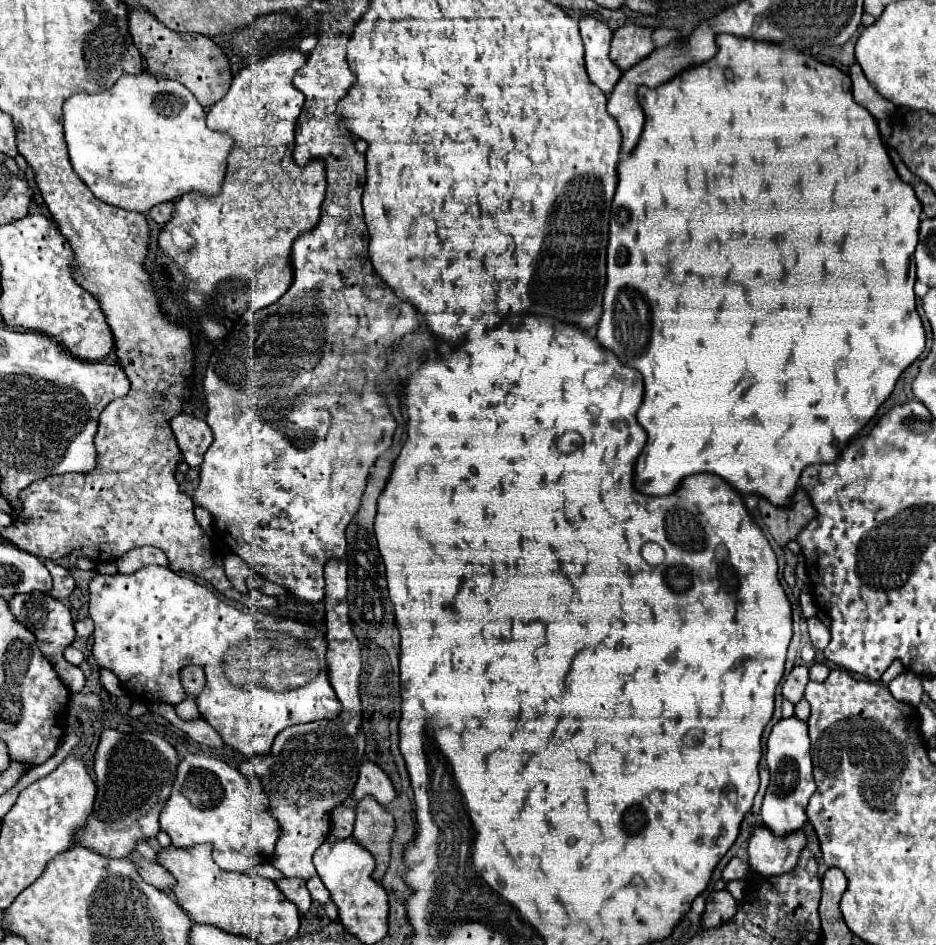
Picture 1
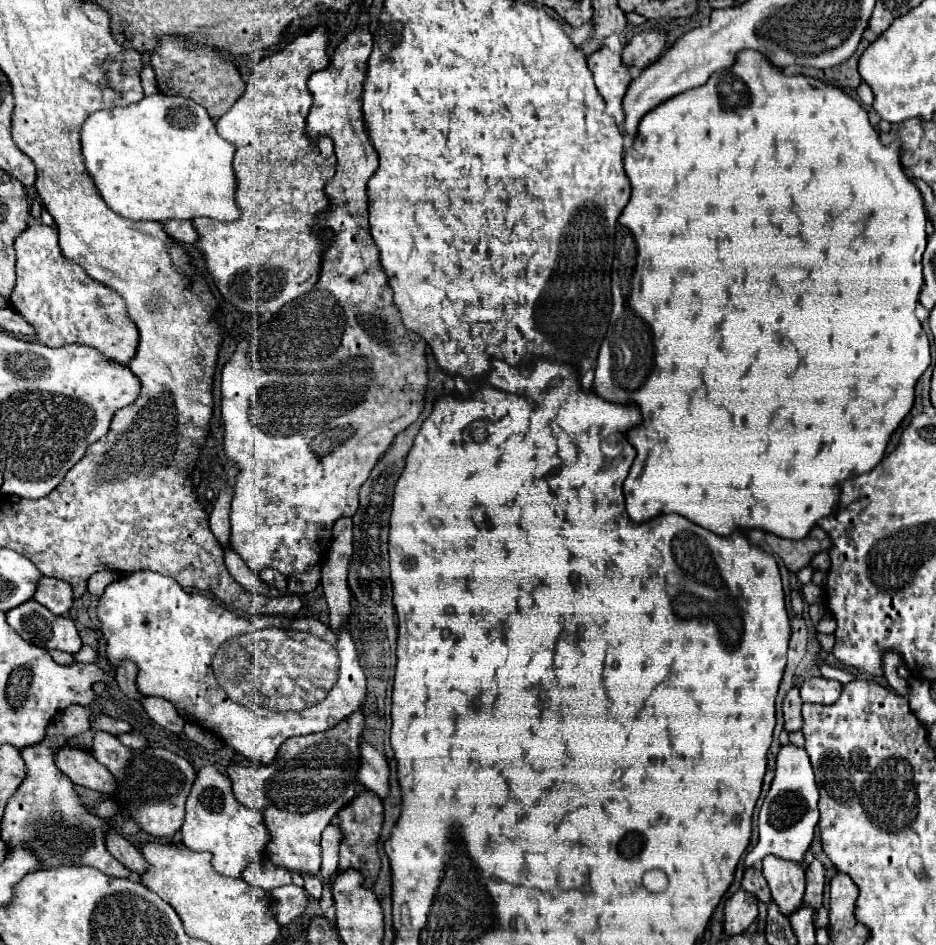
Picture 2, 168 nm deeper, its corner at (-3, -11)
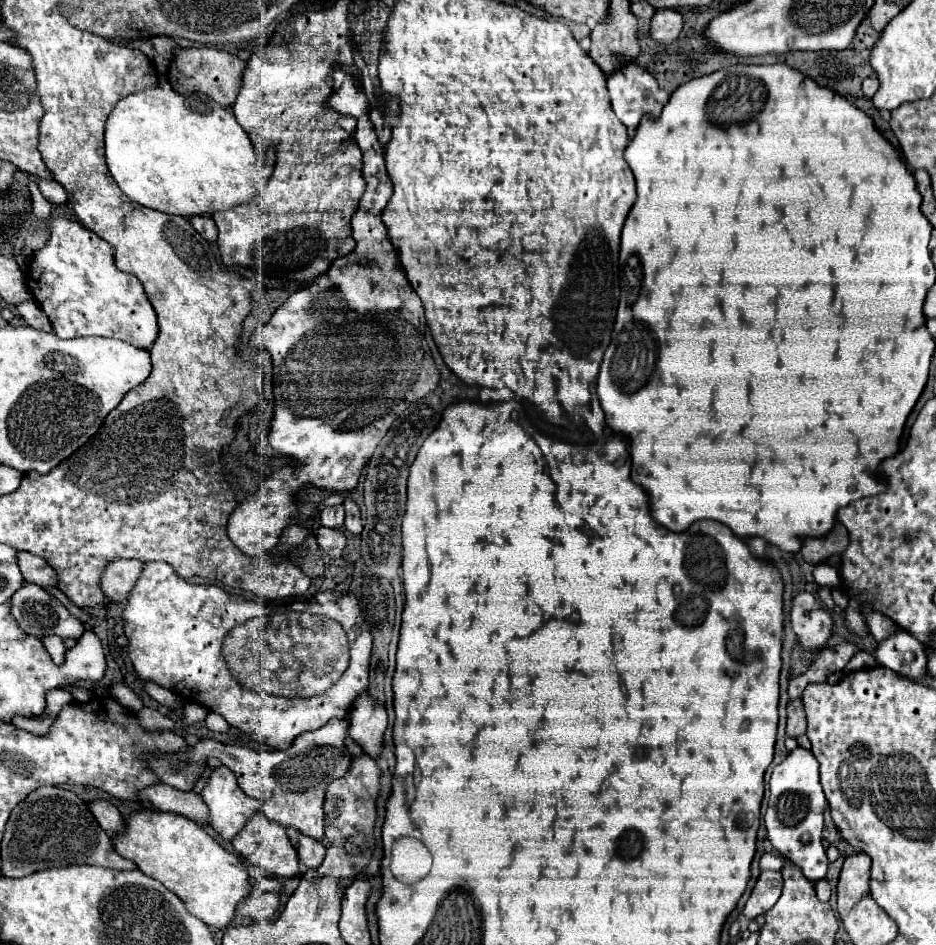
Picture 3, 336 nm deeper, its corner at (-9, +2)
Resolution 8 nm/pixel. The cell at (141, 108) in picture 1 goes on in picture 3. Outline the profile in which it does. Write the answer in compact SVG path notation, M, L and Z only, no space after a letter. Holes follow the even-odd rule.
M160 80L158 86L140 90L122 98L110 112L104 130L106 164L120 186L120 190L132 200L148 208L156 208L178 216L204 216L218 210L234 208L250 202L264 186L264 182L252 180L252 172L263 171L275 165L276 150L270 146L261 166L254 166L256 154L250 138L236 122L234 114L198 92L176 92L168 80Z

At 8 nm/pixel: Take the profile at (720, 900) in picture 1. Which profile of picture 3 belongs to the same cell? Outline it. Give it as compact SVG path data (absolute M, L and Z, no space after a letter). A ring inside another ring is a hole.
M770 870L762 872L752 888L752 894L750 894L742 914L752 920L752 918L768 912L778 902L780 892L782 892L782 874L770 872Z

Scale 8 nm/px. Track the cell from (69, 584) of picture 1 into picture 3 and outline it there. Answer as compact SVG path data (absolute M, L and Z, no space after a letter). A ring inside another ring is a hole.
M20 552L18 554L18 566L20 566L26 582L38 584L42 588L58 588L56 570L44 558L34 556L30 552Z

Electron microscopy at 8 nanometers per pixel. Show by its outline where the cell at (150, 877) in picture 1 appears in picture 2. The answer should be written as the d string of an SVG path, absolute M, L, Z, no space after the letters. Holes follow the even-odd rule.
M108 831L108 835L106 835L106 847L114 855L114 859L118 859L130 871L144 873L148 869L148 863L140 855L140 851L132 843L128 843L122 835L118 835L114 831Z

